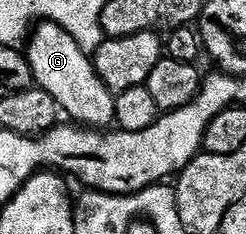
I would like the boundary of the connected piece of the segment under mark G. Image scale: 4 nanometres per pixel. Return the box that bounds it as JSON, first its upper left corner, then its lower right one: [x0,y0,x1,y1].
[28,22,115,130]

